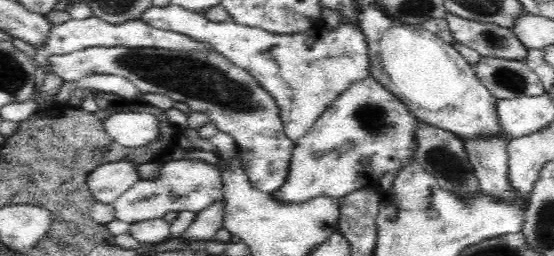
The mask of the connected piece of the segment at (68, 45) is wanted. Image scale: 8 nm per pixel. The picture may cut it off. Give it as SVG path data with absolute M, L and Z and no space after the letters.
M93 16L88 20L78 20L71 18L66 23L60 23L55 27L51 27L51 35L48 48L38 49L37 59L45 61L47 57L52 55L71 55L84 49L93 47L101 47L104 49L114 49L125 47L126 49L146 49L146 48L166 48L166 49L185 49L196 48L197 51L210 51L207 47L196 44L188 40L185 36L164 30L157 29L155 26L149 25L142 20L133 20L123 25L111 25L102 22Z

